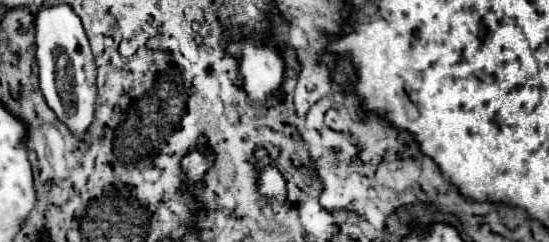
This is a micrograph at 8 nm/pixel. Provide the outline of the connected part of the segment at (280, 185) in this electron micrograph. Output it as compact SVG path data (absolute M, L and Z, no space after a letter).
M264 149L254 153L256 157L256 167L260 173L260 183L258 183L258 191L264 197L272 197L276 201L284 201L286 199L286 181L282 177L282 173L274 167L274 163L268 159L268 153Z

